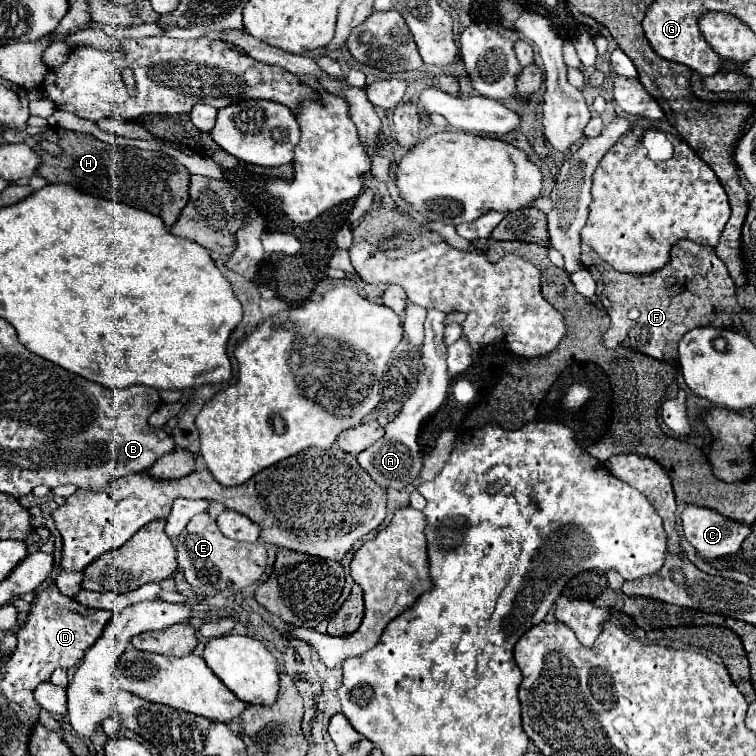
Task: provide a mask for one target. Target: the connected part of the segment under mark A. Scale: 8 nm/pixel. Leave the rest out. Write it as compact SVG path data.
M429 308L427 310L427 320L425 320L425 340L423 340L423 362L425 368L419 374L419 382L411 398L405 402L401 408L399 416L391 420L385 426L385 436L377 440L369 450L363 450L357 460L359 464L369 472L369 476L383 488L395 488L401 490L409 484L417 482L417 474L421 472L421 454L419 454L419 444L417 444L417 434L421 422L433 414L445 400L447 388L449 388L449 372L447 372L447 344L443 342L443 332L445 332L445 312Z

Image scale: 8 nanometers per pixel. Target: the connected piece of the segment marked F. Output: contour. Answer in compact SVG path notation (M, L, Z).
M681 240L673 252L671 262L651 274L621 274L613 270L599 254L581 244L581 262L597 282L597 296L609 312L611 326L603 334L605 348L627 346L673 366L679 364L677 346L693 328L729 328L731 314L741 312L735 298L735 282L727 266L717 258L715 248Z

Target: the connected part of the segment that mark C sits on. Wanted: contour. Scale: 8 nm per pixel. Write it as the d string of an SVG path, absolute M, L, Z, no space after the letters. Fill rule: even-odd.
M687 504L681 514L685 538L701 558L719 558L739 550L743 540L751 534L753 524L727 518L711 508Z

